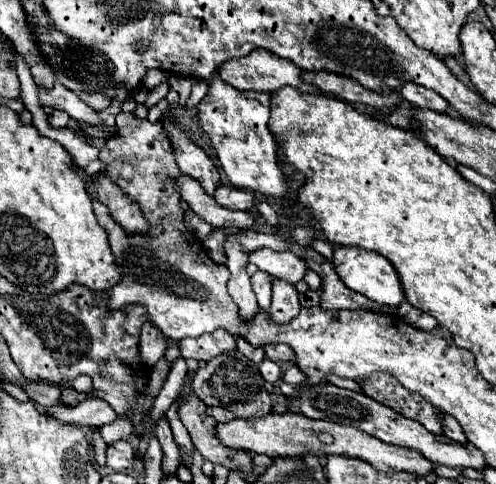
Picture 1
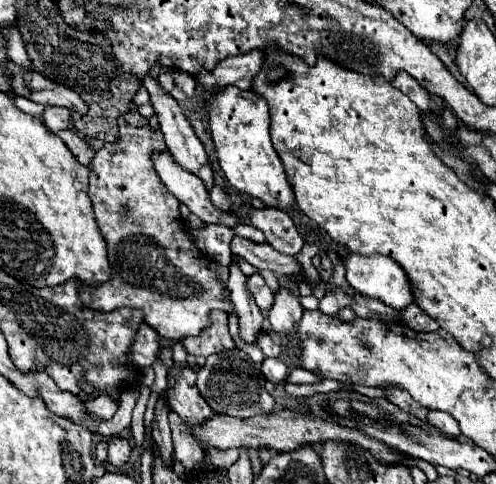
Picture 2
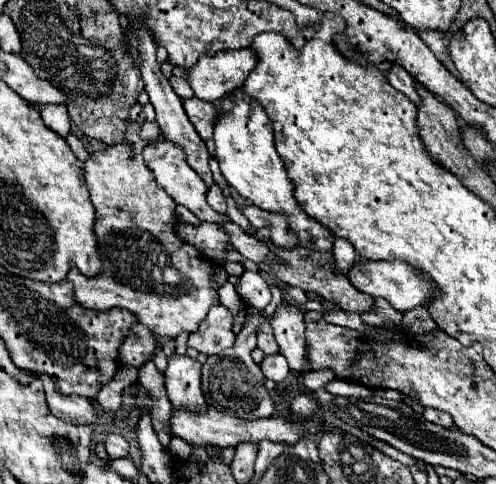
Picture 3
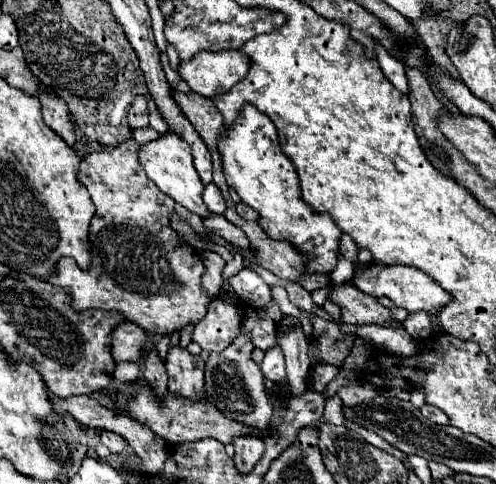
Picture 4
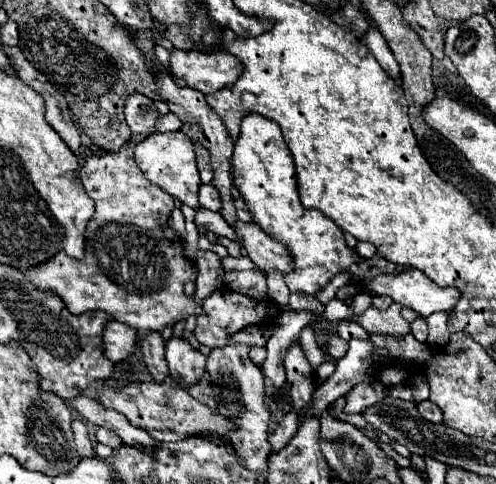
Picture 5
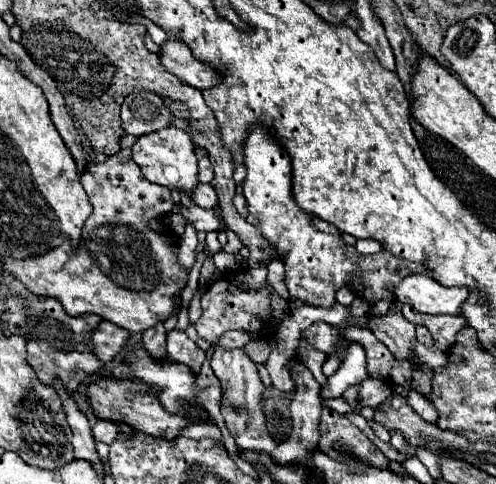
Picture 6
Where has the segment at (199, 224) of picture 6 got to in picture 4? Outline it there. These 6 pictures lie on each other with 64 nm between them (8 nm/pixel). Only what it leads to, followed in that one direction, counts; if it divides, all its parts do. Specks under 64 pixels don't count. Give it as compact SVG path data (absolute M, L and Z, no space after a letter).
M212 214L208 220L204 220L204 228L210 230L212 234L228 240L230 244L238 246L240 250L244 252L252 252L252 246L250 246L250 240L246 238L246 234L234 226L232 222L228 222L224 216L218 216L218 214Z

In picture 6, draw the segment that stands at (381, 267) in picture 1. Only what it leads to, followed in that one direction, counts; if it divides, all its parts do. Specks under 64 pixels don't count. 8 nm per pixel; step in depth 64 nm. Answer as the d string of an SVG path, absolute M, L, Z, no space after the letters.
M410 274L396 288L392 286L392 294L398 302L410 304L414 310L422 314L460 314L460 304L468 298L468 288L446 288L438 286L436 280L432 280L426 274Z

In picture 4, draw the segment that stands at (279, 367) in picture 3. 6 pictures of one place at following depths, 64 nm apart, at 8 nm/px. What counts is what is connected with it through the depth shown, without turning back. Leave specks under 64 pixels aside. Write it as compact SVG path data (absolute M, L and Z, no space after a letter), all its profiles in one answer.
M278 346L266 352L266 356L260 364L260 370L272 382L282 382L284 380L284 354L280 352Z

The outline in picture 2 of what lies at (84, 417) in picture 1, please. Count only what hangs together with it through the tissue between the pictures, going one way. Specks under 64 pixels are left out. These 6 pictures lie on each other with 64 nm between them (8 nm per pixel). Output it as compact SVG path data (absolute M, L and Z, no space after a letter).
M104 394L84 402L84 412L96 420L110 420L116 410L118 410L118 404L110 396L104 396Z

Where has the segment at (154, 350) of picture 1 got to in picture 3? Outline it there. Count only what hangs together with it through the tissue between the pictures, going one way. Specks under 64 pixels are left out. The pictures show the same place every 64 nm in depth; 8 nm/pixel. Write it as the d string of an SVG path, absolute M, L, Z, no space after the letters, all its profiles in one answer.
M136 324L132 326L128 340L124 340L124 344L120 346L120 362L140 368L154 356L156 344L156 336L144 324Z

